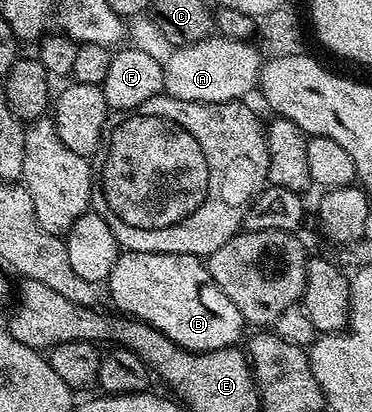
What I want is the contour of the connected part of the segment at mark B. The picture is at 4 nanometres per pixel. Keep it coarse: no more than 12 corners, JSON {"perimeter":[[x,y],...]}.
{"perimeter":[[124,251],[105,281],[122,315],[190,352],[244,339],[198,256]]}

